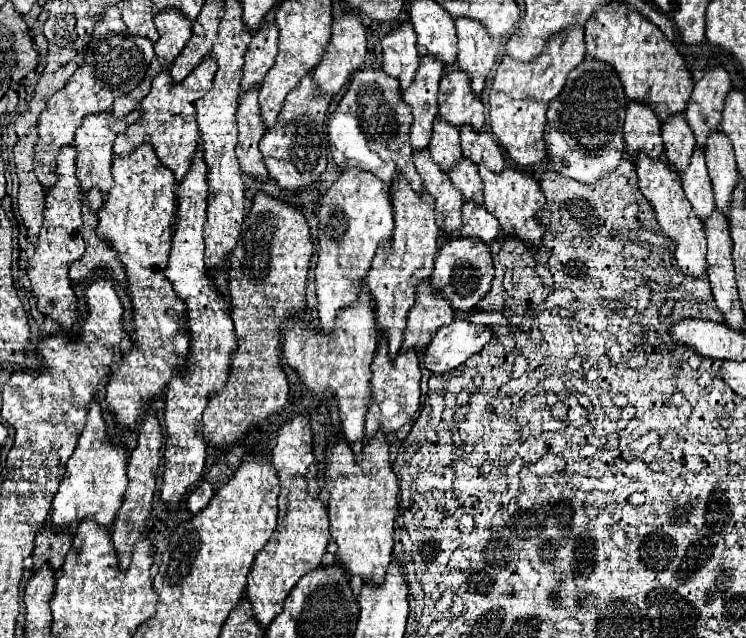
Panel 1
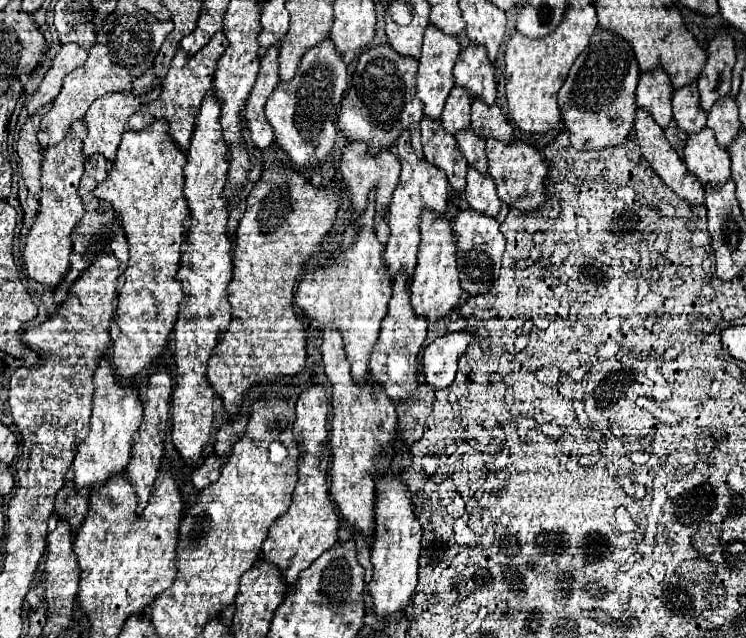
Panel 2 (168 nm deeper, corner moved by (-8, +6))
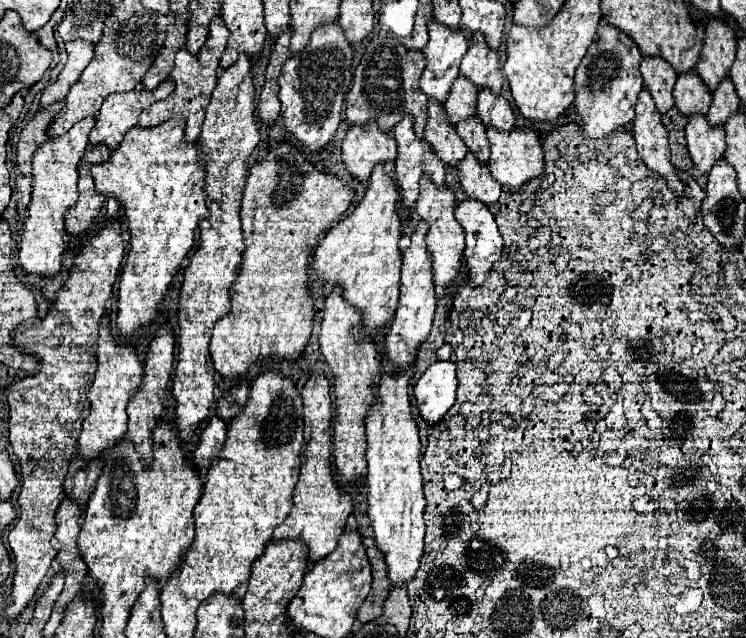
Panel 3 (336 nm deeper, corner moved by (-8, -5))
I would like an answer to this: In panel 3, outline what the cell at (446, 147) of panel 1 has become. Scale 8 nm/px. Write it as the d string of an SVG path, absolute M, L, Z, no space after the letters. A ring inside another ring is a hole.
M458 76L444 104L448 120L452 124L458 124L460 120L472 118L472 114L476 114L476 98L478 98L478 88L472 82L468 82L468 78Z

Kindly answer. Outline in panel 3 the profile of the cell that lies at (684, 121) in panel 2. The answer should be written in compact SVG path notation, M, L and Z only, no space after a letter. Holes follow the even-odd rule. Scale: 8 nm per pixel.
M682 74L678 76L674 86L674 102L678 112L682 112L682 116L686 118L706 116L712 102L712 94L702 84L698 74Z

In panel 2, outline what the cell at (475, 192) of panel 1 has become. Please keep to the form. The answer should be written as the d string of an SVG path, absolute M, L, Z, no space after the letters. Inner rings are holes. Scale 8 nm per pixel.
M462 129L460 133L456 133L456 141L460 151L464 153L468 165L472 169L478 169L480 173L488 173L488 163L486 163L486 141L478 135L474 135L472 129Z

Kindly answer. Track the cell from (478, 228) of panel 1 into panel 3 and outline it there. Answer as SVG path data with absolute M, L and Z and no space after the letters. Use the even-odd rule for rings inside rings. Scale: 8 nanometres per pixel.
M470 152L466 154L466 158L458 166L460 166L458 168L460 184L462 184L468 198L480 200L486 206L492 206L492 204L498 202L498 196L500 196L502 188L488 174L488 166L482 166L474 158L474 154L470 154Z

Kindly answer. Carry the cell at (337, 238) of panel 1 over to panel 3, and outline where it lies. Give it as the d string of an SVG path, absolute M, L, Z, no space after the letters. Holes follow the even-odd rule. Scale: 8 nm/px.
M376 122L352 126L342 140L342 162L352 178L368 182L376 164L392 168L396 162L396 142L384 134Z

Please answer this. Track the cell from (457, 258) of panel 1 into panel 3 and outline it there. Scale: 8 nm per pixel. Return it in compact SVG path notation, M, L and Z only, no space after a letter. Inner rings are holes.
M464 200L456 208L456 220L466 232L464 260L468 276L476 286L482 286L496 260L502 256L502 236L492 212L478 200Z

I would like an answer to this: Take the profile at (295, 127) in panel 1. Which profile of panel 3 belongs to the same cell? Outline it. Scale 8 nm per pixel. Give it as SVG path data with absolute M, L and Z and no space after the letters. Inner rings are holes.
M328 22L322 24L310 38L310 44L296 56L288 58L282 74L278 78L280 90L278 90L278 100L282 104L282 118L284 118L284 128L290 134L290 138L300 144L302 148L306 148L308 152L318 152L322 150L336 134L336 128L340 124L340 114L342 114L342 100L344 94L350 90L352 86L352 46L348 44L342 28L338 26L338 22Z

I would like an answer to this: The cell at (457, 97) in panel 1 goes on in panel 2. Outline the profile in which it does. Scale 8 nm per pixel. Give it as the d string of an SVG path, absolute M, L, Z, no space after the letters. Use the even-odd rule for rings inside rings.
M468 45L462 49L454 65L456 85L468 87L472 97L482 97L488 105L496 101L496 83L494 83L494 65L490 65L484 45Z

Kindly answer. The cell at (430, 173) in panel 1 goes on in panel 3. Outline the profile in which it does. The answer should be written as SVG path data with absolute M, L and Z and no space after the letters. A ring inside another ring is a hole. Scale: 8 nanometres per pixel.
M428 100L428 122L424 128L424 140L430 144L430 150L444 162L444 166L456 168L468 154L468 148L456 134L456 128L448 122L442 104L436 104L436 100Z

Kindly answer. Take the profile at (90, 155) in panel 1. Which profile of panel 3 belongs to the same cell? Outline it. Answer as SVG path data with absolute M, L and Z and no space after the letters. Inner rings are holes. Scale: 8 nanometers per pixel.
M166 80L162 82L156 92L146 92L146 90L132 90L124 94L112 94L104 100L96 124L90 132L90 146L100 146L106 144L110 150L116 150L118 144L122 142L124 134L136 126L138 116L142 110L152 106L158 100L164 100L168 94L172 94L174 82Z

